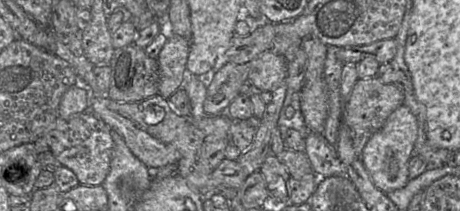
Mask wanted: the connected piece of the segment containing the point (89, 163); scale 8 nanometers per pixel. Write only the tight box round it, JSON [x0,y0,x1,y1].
[44,110,113,186]

